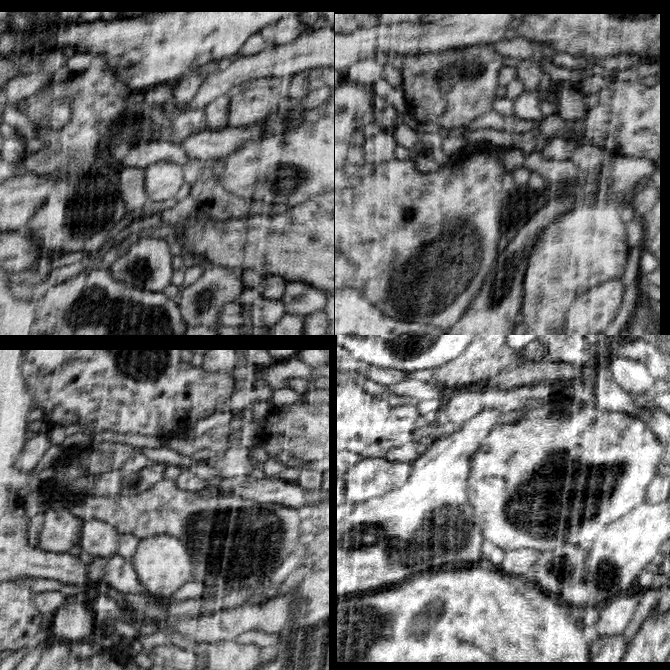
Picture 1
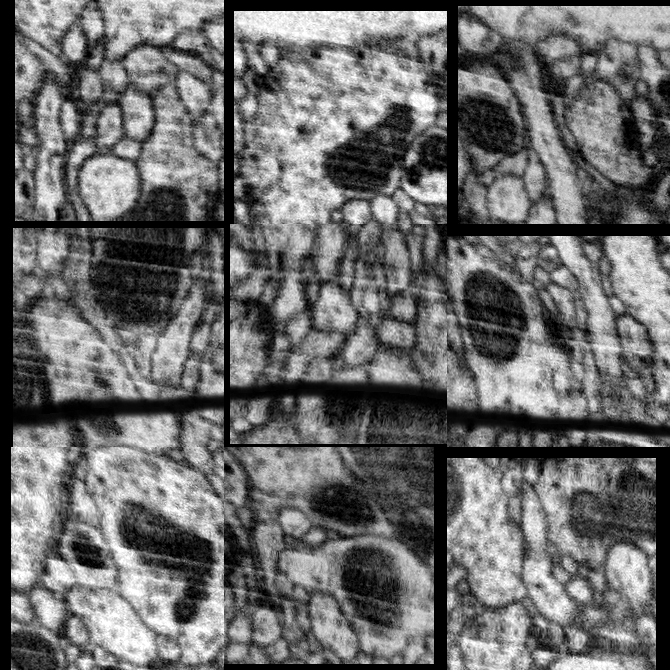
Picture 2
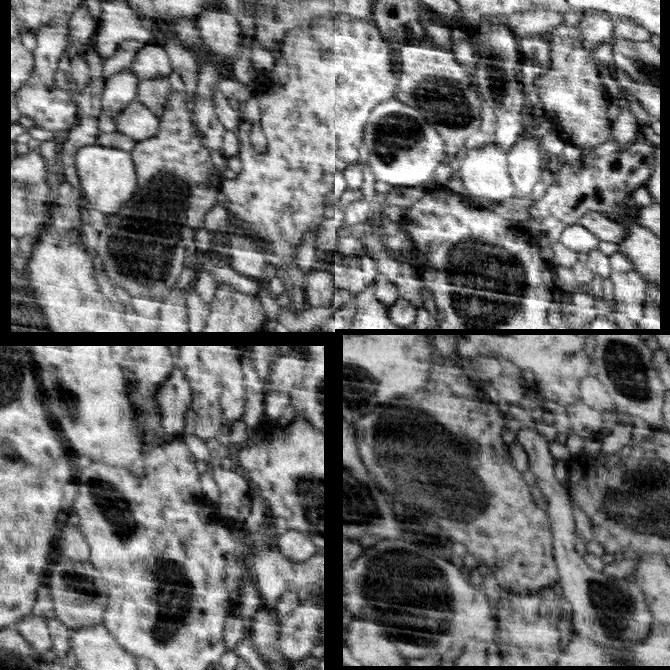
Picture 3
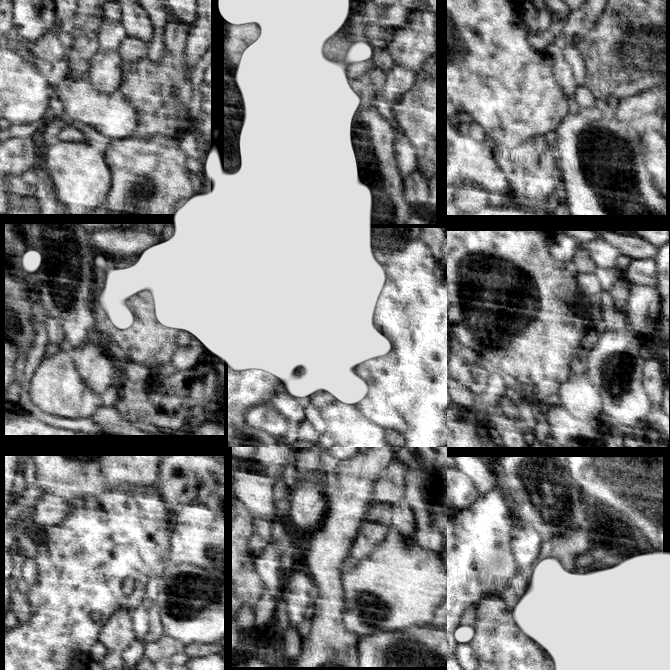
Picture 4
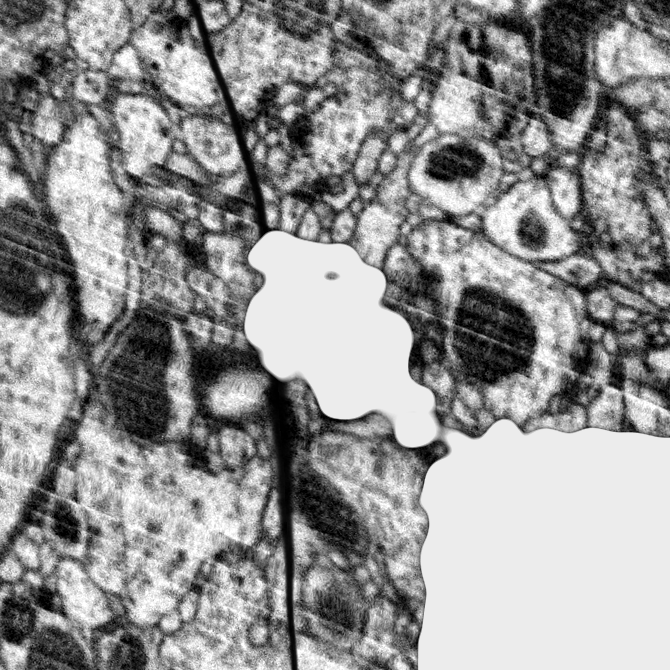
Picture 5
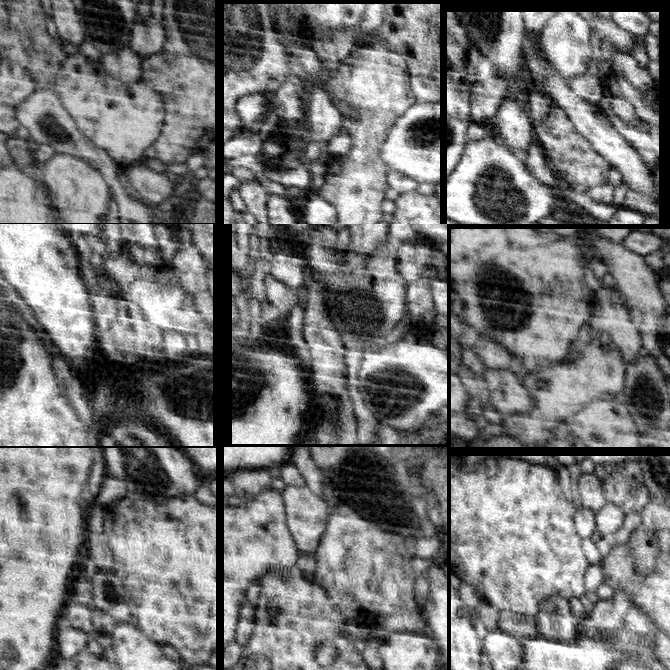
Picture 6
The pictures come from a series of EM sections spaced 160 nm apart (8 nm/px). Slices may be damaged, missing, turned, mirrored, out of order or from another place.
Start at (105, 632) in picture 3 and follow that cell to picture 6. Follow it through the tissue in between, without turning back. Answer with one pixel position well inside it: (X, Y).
(142, 660)

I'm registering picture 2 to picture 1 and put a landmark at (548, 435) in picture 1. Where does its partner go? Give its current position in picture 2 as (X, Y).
(211, 543)

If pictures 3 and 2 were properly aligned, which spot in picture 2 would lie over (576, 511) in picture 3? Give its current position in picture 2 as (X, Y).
(553, 517)

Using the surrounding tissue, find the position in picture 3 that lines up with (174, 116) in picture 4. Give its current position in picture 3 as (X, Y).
(197, 123)

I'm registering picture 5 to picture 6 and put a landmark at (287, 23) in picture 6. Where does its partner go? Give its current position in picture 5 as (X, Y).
(363, 20)

